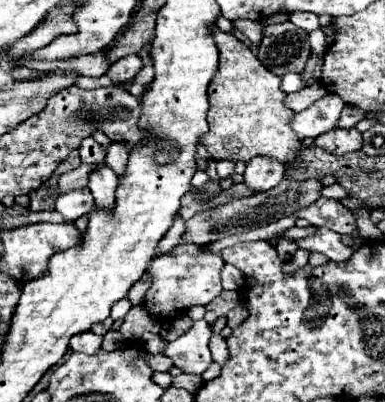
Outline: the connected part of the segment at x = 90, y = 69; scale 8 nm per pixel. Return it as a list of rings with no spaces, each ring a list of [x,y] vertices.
[[[111,45],[103,47],[103,51],[93,53],[93,55],[81,55],[81,57],[73,57],[67,61],[51,61],[51,63],[37,63],[37,69],[41,71],[51,71],[51,69],[73,69],[79,71],[81,75],[87,77],[101,77],[107,73],[111,61],[107,59],[107,49],[111,49]]]

